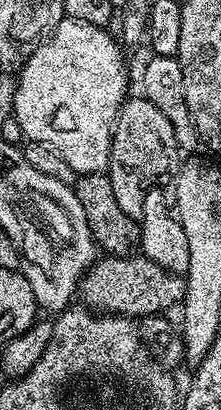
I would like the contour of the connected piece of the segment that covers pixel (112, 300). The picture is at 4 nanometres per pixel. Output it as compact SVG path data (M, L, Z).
M103 255L84 273L77 288L82 304L100 315L122 315L142 319L166 314L180 304L186 295L187 282L180 274L170 273L148 257Z

